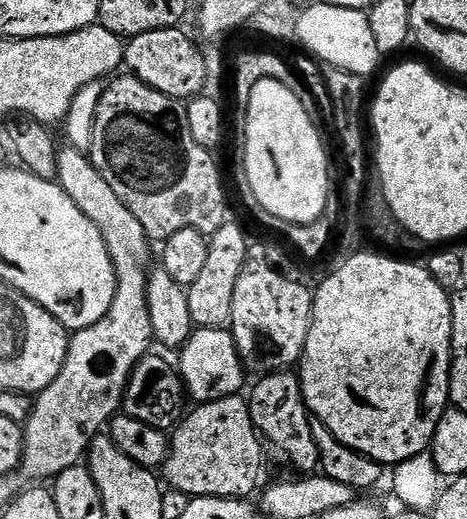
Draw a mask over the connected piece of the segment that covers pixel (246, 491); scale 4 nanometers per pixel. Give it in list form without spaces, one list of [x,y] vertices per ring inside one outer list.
[[[238,395],[235,397],[228,397],[227,399],[219,399],[218,401],[207,401],[196,406],[197,410],[186,419],[185,422],[178,424],[175,431],[177,434],[172,434],[171,444],[169,447],[169,457],[165,460],[163,466],[163,477],[165,473],[164,480],[168,482],[170,486],[179,491],[189,494],[190,498],[195,497],[229,497],[235,498],[237,500],[247,499],[251,497],[251,493],[256,489],[259,483],[259,477],[261,475],[261,463],[263,461],[263,446],[262,440],[254,427],[253,420],[249,414],[249,402],[244,396]]]

